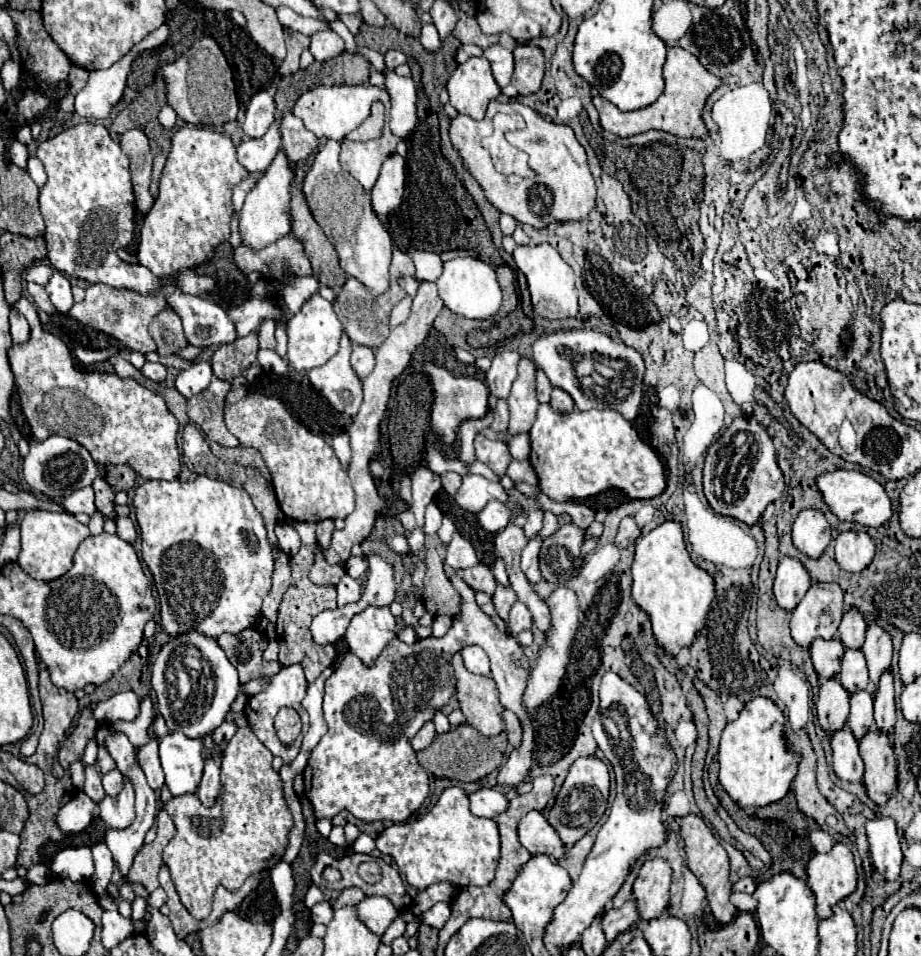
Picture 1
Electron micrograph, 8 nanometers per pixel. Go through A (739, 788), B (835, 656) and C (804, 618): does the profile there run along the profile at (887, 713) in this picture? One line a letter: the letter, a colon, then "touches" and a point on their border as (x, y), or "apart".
A: apart
B: apart
C: apart

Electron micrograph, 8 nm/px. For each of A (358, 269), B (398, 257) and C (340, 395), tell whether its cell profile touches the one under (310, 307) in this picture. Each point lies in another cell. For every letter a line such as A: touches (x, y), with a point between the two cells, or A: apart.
A: apart
B: touches (338, 317)
C: touches (330, 357)

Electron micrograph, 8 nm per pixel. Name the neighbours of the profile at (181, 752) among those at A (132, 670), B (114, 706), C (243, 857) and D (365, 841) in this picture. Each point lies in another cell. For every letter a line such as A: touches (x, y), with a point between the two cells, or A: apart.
A: apart
B: apart
C: touches (184, 794)
D: apart

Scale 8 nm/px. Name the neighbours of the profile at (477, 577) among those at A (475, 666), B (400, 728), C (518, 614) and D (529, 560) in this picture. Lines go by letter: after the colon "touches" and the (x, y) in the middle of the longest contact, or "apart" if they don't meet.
A: apart
B: touches (466, 582)
C: apart
D: apart

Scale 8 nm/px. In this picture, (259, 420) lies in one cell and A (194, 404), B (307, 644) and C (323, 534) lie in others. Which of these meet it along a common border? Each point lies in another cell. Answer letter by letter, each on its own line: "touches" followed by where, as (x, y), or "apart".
A: touches (223, 416)
B: touches (304, 521)
C: touches (324, 519)

